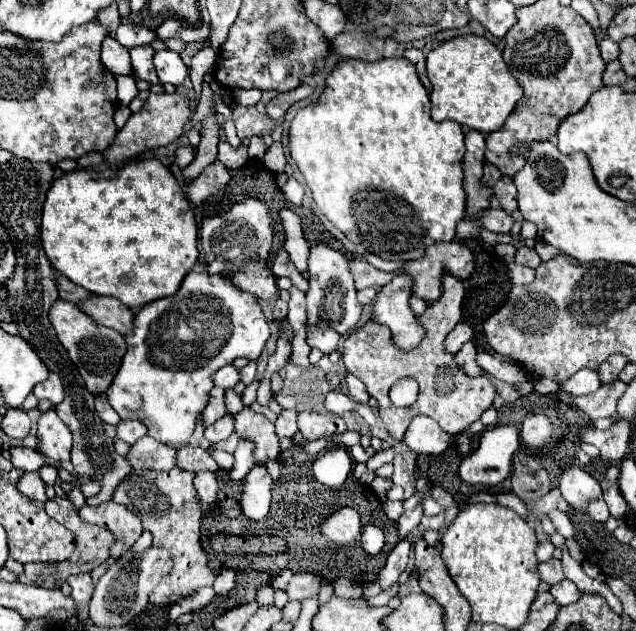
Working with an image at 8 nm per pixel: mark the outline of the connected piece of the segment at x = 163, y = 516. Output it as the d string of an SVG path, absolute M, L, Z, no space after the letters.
M173 468L167 472L157 470L137 470L127 474L117 486L113 500L123 504L143 522L143 528L153 534L153 544L169 550L173 558L173 568L159 586L151 592L153 604L173 604L179 598L193 594L201 586L209 586L215 574L207 566L207 554L201 546L201 506L193 486L193 472Z

